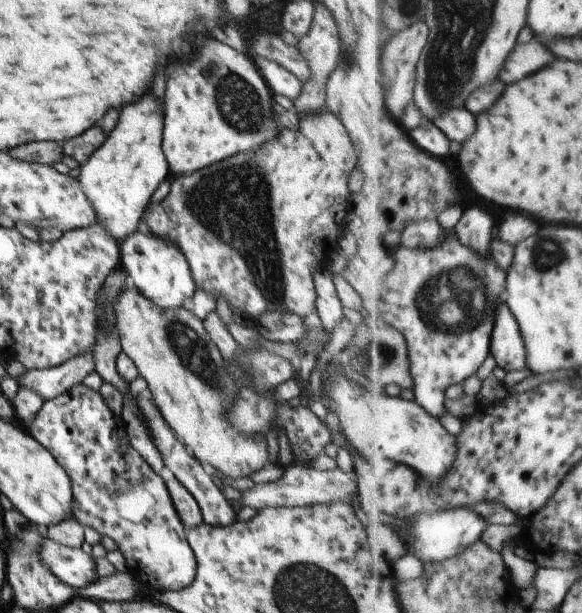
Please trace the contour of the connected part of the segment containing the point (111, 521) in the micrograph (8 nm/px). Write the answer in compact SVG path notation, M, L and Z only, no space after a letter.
M82 383L77 386L72 386L72 388L68 388L66 392L62 392L62 394L54 396L54 398L50 398L50 400L44 401L40 410L38 410L34 418L32 418L32 422L26 424L25 428L29 436L34 438L45 450L48 450L50 456L52 456L52 458L62 466L62 470L66 472L66 476L68 476L68 480L70 480L70 488L72 488L72 502L70 502L70 506L72 506L73 519L82 526L89 526L101 537L107 536L112 539L118 547L117 550L124 557L126 569L133 579L142 586L148 586L152 591L178 591L186 588L186 586L190 586L190 582L194 581L197 565L194 554L192 554L192 550L190 550L186 542L184 528L178 516L175 514L170 496L168 496L168 490L166 490L166 486L164 486L164 475L156 476L156 474L150 470L150 466L147 466L146 462L131 448L127 441L127 435L121 418L110 411L110 408L106 406L106 402L104 402L104 398L100 396L99 392L90 390L90 388L87 388Z

